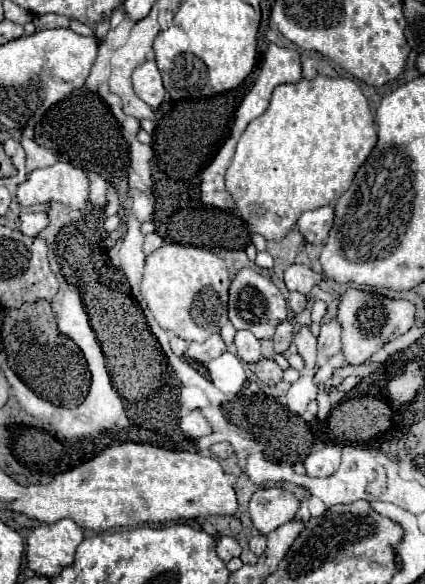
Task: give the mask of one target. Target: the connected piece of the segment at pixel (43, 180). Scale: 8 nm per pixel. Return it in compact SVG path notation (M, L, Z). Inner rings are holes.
M57 162L33 170L27 180L17 186L17 200L21 206L61 202L73 210L83 210L89 204L89 178L83 168Z

